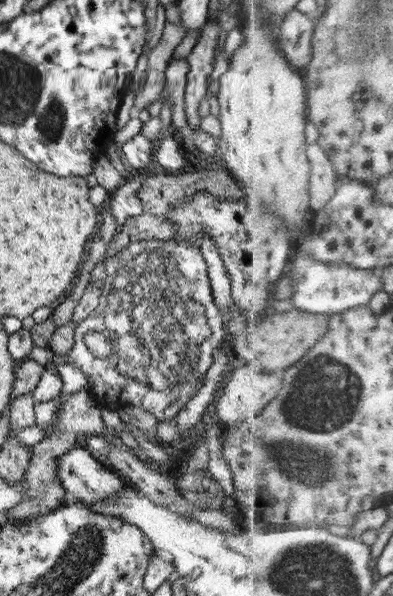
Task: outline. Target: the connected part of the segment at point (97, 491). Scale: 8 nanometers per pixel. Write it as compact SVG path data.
M74 447L56 459L56 478L64 491L75 500L102 501L104 497L114 499L126 485L126 480L100 464L89 449Z

